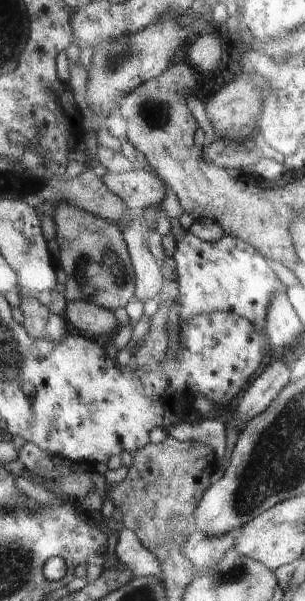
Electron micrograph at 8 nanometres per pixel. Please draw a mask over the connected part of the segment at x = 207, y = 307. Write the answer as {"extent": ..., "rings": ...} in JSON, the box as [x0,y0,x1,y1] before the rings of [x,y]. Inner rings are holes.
{"extent":[175,228,289,330],"rings":[[[191,228],[178,236],[175,254],[179,270],[180,297],[183,319],[193,315],[231,311],[253,321],[266,330],[269,311],[277,296],[287,294],[289,289],[273,270],[272,261],[256,246],[241,238],[227,234],[218,241],[206,241]]]}

